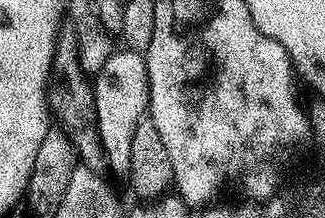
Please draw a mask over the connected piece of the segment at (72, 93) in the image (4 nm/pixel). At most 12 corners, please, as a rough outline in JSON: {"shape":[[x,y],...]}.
{"shape":[[63,22],[54,46],[48,106],[79,160],[108,166],[94,84],[78,35]]}

